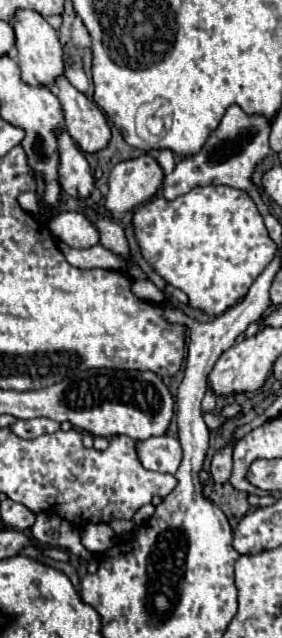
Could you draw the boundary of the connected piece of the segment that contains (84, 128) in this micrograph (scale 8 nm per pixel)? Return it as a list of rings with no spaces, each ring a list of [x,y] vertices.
[[[60,75],[54,83],[64,111],[64,127],[84,153],[96,153],[110,141],[110,127],[100,107]]]

